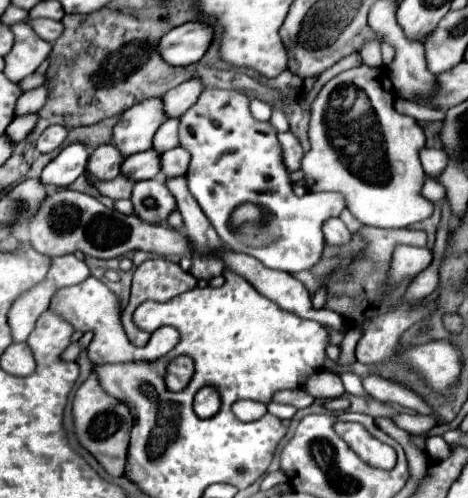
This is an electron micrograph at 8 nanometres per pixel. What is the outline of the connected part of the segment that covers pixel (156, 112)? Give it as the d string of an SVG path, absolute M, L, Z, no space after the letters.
M162 98L142 100L120 116L120 122L114 126L112 142L124 156L144 152L152 148L152 138L164 120Z

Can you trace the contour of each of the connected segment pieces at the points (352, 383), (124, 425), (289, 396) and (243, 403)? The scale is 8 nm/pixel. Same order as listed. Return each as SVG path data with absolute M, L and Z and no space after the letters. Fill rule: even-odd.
M342 372L340 374L342 382L344 382L344 388L348 394L358 394L358 396L364 396L364 398L370 398L368 394L364 394L364 388L362 388L362 378L354 372Z
M92 372L88 380L76 390L72 412L76 436L82 442L82 446L96 456L96 460L108 470L108 474L122 476L128 454L128 436L132 430L132 414L128 412L126 404L120 404L120 400L106 396L106 392L100 388L96 372Z
M284 390L284 392L278 392L274 396L274 402L282 402L282 404L292 404L296 408L306 408L312 404L312 396L306 394L304 390Z
M238 400L232 406L232 412L242 420L242 422L252 422L256 418L262 418L266 414L266 406L262 402L254 400Z

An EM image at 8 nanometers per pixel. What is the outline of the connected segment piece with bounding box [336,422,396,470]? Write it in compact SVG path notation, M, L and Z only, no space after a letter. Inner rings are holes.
M338 422L336 432L352 446L352 450L370 466L390 470L396 464L396 450L374 438L358 422Z

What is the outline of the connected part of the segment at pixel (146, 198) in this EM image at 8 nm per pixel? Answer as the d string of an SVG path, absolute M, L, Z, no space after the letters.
M158 178L136 182L130 200L134 204L134 214L140 220L152 224L164 222L176 210L174 196L166 188L166 184Z

